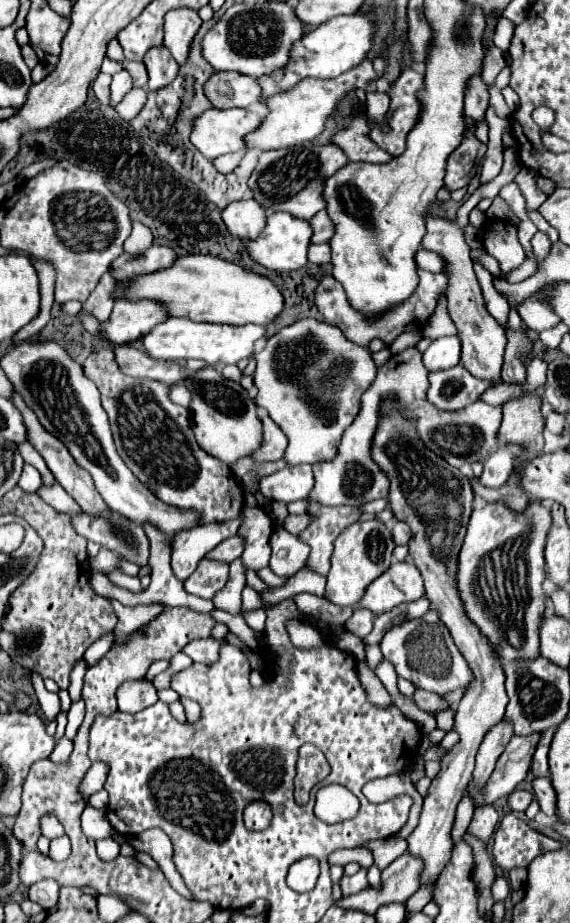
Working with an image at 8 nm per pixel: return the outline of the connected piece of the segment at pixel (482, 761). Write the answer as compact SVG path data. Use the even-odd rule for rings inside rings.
M500 720L500 724L496 724L496 728L490 728L480 744L478 756L476 756L476 770L474 770L474 782L478 786L484 786L484 782L488 780L488 776L494 770L494 764L498 760L498 756L504 752L508 740L512 738L512 724L508 724L508 720Z

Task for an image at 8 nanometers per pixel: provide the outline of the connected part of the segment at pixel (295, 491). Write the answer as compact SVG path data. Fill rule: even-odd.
M310 464L286 466L284 470L278 470L260 480L262 496L284 504L308 498L312 486L314 486L314 476Z

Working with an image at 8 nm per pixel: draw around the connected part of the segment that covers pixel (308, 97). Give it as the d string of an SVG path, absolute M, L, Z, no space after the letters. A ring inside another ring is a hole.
M368 58L362 60L356 68L348 70L348 72L344 72L338 78L332 78L332 80L318 80L318 78L300 80L290 90L266 98L268 116L262 120L262 124L260 124L260 128L256 128L256 132L250 132L246 136L246 148L266 152L266 150L290 148L290 146L298 146L306 140L314 140L324 130L326 118L332 114L338 100L346 92L356 90L356 88L362 88L364 92L374 92L376 90L376 80L378 80L378 76L376 76L376 72L372 68L372 62ZM290 102L300 102L300 104L290 104Z

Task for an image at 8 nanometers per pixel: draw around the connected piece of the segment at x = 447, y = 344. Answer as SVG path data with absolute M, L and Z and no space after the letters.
M444 336L432 340L432 344L426 348L424 356L424 366L428 372L438 372L452 368L460 362L460 340L458 336Z

